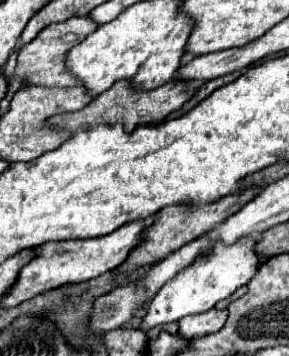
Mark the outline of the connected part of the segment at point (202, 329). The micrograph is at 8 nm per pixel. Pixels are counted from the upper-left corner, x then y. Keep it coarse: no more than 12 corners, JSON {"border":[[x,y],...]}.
{"border":[[210,309],[178,321],[178,333],[188,339],[216,333],[228,311]]}

